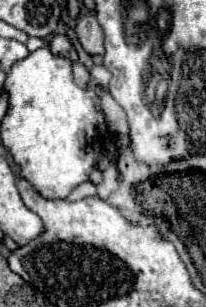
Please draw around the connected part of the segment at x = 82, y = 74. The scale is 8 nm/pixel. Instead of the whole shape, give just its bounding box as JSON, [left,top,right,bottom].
[73,61,89,87]

